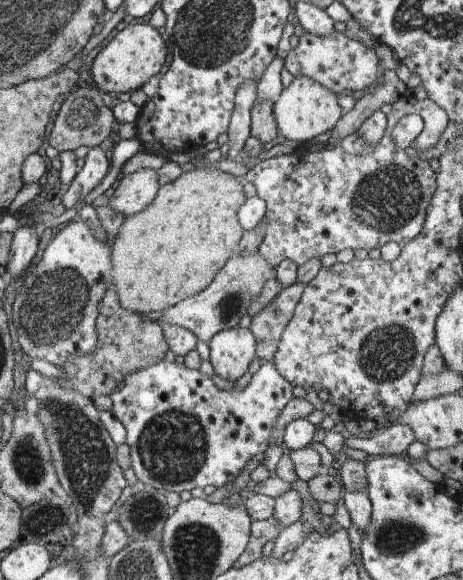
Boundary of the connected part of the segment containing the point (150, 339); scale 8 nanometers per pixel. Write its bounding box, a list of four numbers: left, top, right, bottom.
[57,290,170,399]

